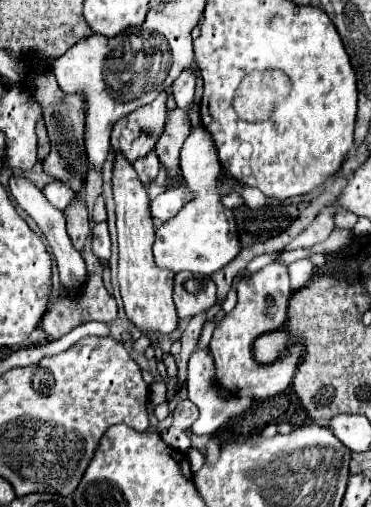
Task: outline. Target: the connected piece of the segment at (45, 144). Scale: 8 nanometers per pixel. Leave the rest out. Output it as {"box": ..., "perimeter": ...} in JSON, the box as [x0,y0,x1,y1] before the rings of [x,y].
{"box":[37,121,49,162],"perimeter":[[[39,121],[37,123],[37,137],[38,137],[38,161],[42,162],[47,153],[49,153],[49,137],[45,131],[45,125]]]}

